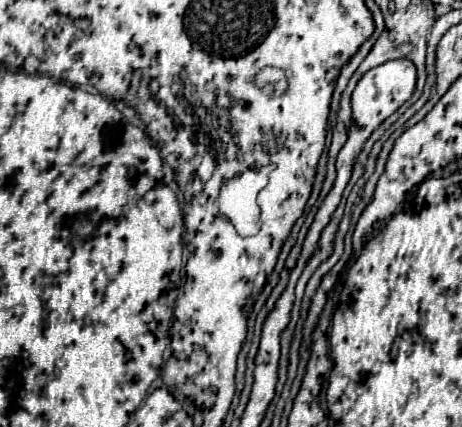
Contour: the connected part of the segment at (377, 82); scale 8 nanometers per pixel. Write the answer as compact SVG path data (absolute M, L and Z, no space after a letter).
M389 60L373 70L369 70L357 84L357 88L353 90L353 98L351 98L351 106L353 106L353 124L349 128L349 138L345 142L345 146L341 148L339 156L337 156L337 180L335 180L335 186L333 190L327 194L327 198L323 200L317 216L315 216L315 222L311 224L309 228L309 234L305 240L309 240L309 250L317 250L317 242L321 238L321 232L323 228L329 224L331 220L331 214L335 212L335 208L339 206L341 202L341 196L343 196L343 190L351 178L351 172L353 172L353 166L363 150L363 144L369 140L369 136L373 134L375 128L379 128L379 124L383 120L387 120L397 108L401 108L411 96L413 96L413 90L415 90L415 82L417 82L417 68L413 66L413 62L409 60Z

